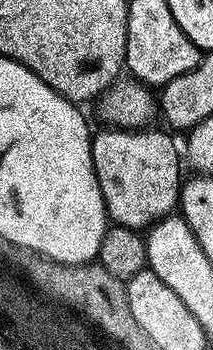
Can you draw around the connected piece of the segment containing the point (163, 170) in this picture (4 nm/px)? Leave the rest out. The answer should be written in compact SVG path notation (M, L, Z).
M102 127L99 133L97 130L90 138L90 154L96 171L96 179L100 183L102 198L106 204L106 215L115 226L146 231L155 221L171 216L179 208L180 178L183 176L181 175L183 162L180 160L180 149L179 146L178 149L174 146L169 132L161 133L160 130L154 128Z

